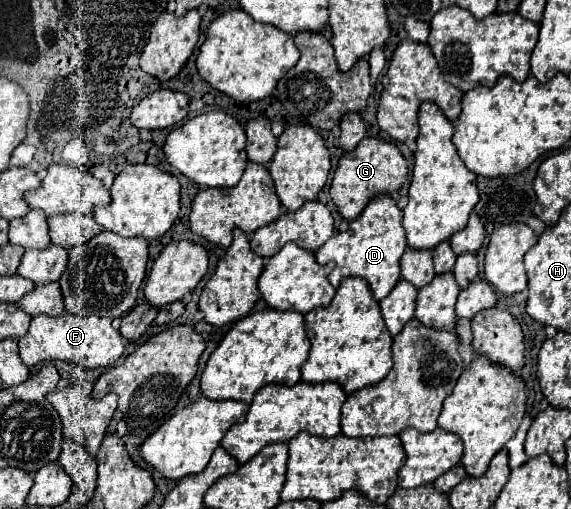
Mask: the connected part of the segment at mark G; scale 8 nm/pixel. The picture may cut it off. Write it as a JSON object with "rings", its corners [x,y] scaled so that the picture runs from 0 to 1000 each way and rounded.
{"rings":[[[641,267],[634,283],[627,283],[616,299],[602,299],[602,306],[592,314],[592,330],[578,361],[578,385],[592,417],[606,432],[620,432],[630,424],[630,417],[641,409],[651,385],[683,381],[697,373],[711,358],[711,346],[715,346],[715,318],[701,303],[694,283],[676,279],[662,267]]]}

